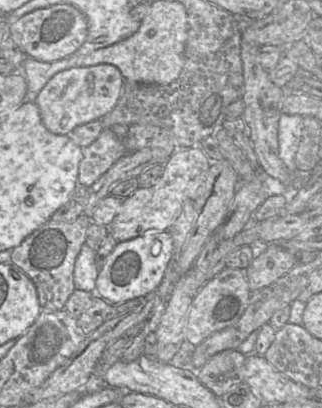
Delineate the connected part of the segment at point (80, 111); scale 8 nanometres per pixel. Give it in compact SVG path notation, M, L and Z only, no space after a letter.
M112 64L74 67L55 74L35 101L44 126L54 134L70 135L77 126L101 119L117 104L124 80Z

